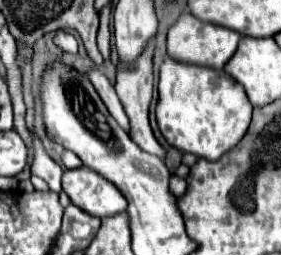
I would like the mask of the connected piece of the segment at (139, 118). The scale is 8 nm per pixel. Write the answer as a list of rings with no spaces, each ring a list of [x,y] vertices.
[[[154,39],[146,47],[146,51],[140,55],[134,71],[118,69],[116,93],[118,93],[118,97],[120,97],[120,101],[124,105],[124,111],[126,111],[128,119],[130,119],[130,139],[134,139],[134,143],[138,143],[138,147],[142,151],[158,155],[160,159],[166,159],[166,151],[156,141],[156,137],[152,133],[152,127],[150,127],[150,121],[148,121],[148,109],[150,109],[150,101],[152,101],[152,51],[154,51]]]

